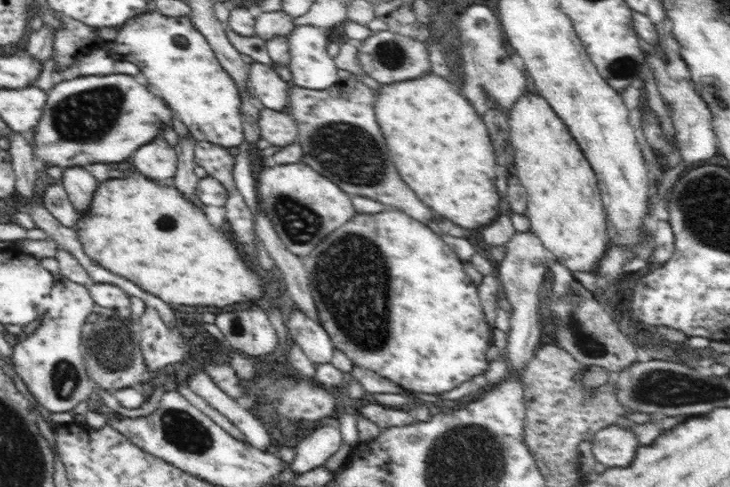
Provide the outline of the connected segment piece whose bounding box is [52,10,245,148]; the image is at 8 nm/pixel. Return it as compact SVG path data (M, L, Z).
M153 10L126 20L122 26L96 29L69 16L54 14L64 20L63 26L55 30L55 72L96 49L105 50L114 60L136 64L140 77L160 89L162 99L197 141L207 140L222 148L234 148L245 141L238 85L224 70L206 38L193 27L190 16L170 18Z

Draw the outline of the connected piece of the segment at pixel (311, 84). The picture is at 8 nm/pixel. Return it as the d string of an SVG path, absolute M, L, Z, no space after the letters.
M300 25L294 28L287 36L288 49L290 49L289 69L292 73L291 85L312 90L326 90L339 82L334 59L328 55L326 47L330 42L326 30L314 25Z

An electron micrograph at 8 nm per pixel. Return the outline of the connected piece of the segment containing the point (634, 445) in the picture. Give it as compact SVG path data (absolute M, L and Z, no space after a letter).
M610 424L591 438L594 458L608 469L627 467L640 447L632 429Z

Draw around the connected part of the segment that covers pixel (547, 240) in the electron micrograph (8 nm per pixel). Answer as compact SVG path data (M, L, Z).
M526 91L509 109L510 142L514 146L514 168L527 192L525 215L531 223L529 232L540 238L543 246L550 251L571 272L596 272L602 255L606 254L611 243L610 226L598 188L597 175L588 159L581 151L569 128L554 112L546 99L537 92Z

